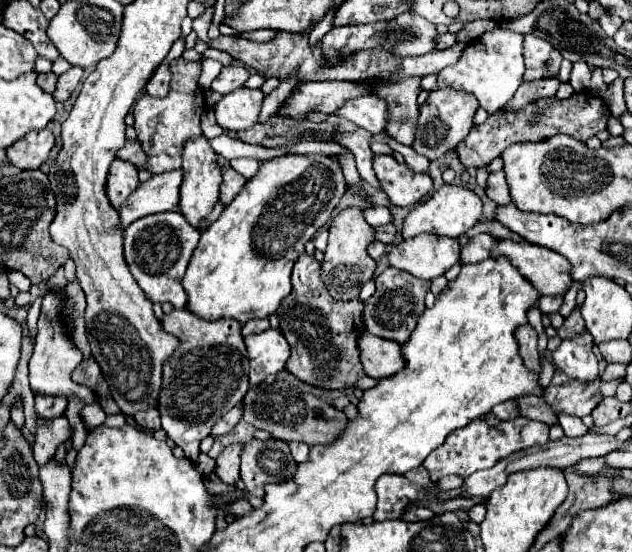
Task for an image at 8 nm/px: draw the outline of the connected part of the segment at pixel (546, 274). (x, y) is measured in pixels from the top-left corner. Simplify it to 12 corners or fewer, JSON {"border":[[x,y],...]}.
{"border":[[503,239],[507,255],[541,295],[565,295],[573,265],[547,247]]}

